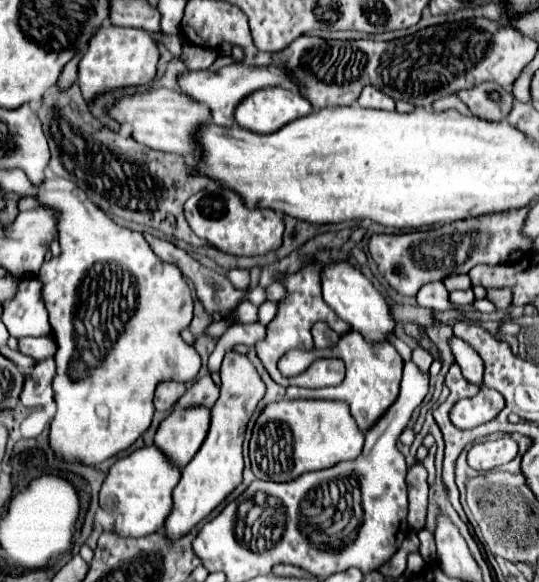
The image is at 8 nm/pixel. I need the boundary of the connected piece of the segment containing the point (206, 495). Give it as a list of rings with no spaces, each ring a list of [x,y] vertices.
[[[230,349],[224,355],[222,369],[222,391],[214,407],[210,409],[210,429],[208,435],[194,455],[194,459],[182,469],[182,477],[172,495],[172,511],[164,523],[164,537],[168,541],[178,541],[180,537],[188,535],[192,527],[196,527],[202,519],[206,519],[242,481],[242,441],[246,433],[248,419],[256,409],[258,401],[264,397],[264,383],[256,373],[254,365],[248,361],[246,355]]]

